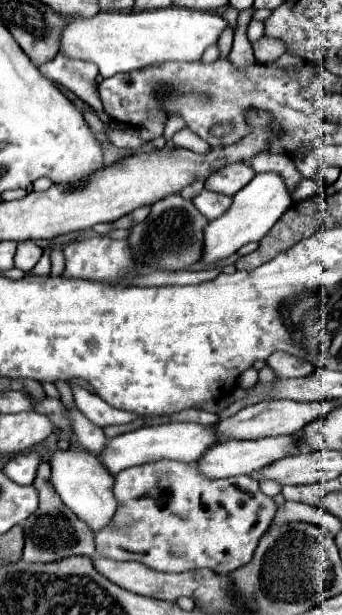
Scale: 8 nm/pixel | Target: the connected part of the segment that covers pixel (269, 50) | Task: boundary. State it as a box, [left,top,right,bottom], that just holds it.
[254,37,286,63]

